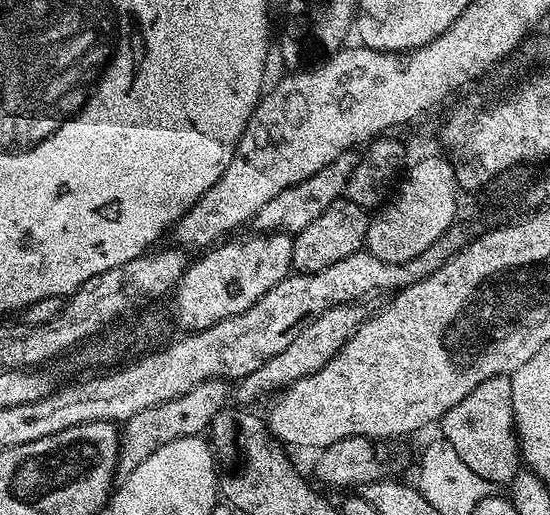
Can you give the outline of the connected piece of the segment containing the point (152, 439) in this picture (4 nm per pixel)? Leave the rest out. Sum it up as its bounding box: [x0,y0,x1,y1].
[116,379,232,475]

